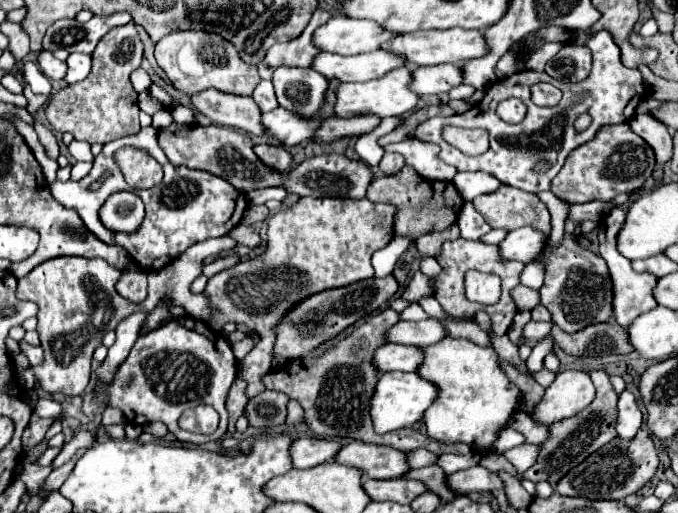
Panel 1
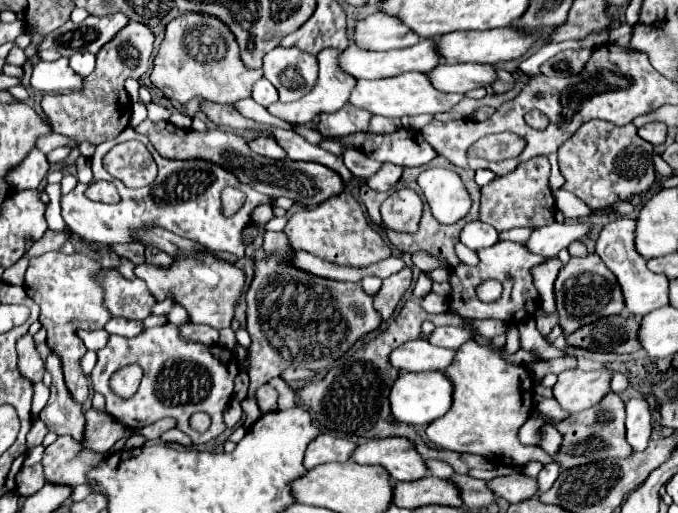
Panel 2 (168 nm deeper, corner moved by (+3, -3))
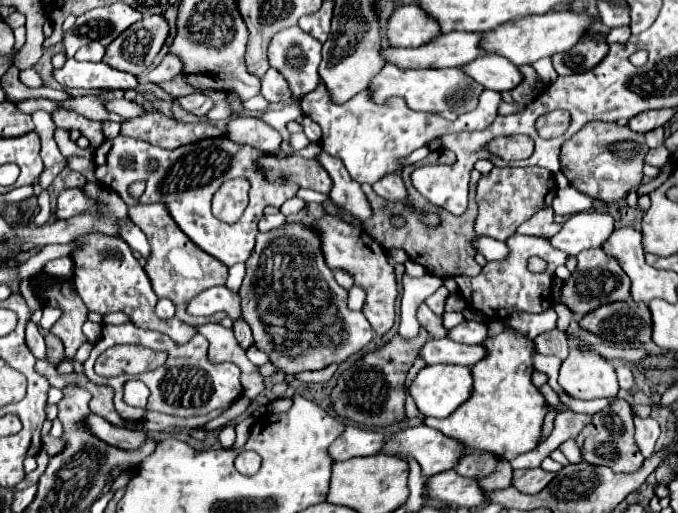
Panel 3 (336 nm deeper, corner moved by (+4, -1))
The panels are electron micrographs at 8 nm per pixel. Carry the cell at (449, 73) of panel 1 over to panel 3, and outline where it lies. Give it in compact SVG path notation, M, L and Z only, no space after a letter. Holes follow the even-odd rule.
M488 54L466 64L464 72L484 88L498 90L498 92L512 90L522 82L522 74L518 66L508 62L508 58L500 58L496 54Z

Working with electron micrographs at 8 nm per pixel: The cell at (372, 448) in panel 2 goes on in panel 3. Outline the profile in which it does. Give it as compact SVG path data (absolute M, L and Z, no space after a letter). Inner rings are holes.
M420 424L392 434L386 440L382 452L398 454L402 458L412 454L422 466L422 476L430 478L432 474L452 470L456 462L466 454L466 446L460 440L452 440L440 434L440 430Z

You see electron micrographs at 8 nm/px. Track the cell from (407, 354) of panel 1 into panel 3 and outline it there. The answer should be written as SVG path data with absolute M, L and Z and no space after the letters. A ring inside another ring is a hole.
M430 338L424 348L420 350L420 356L426 360L426 364L462 364L462 366L474 366L486 356L484 346L468 346L450 342L450 338L434 340Z

